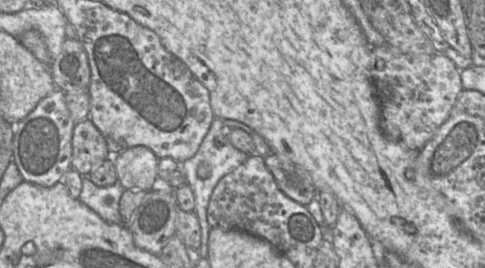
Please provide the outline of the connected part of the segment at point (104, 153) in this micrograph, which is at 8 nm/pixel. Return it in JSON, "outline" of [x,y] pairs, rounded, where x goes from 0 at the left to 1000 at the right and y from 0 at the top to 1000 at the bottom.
{"outline":[[[186,444],[157,459],[148,507],[146,623],[177,660],[216,593],[229,586],[221,530]]]}

